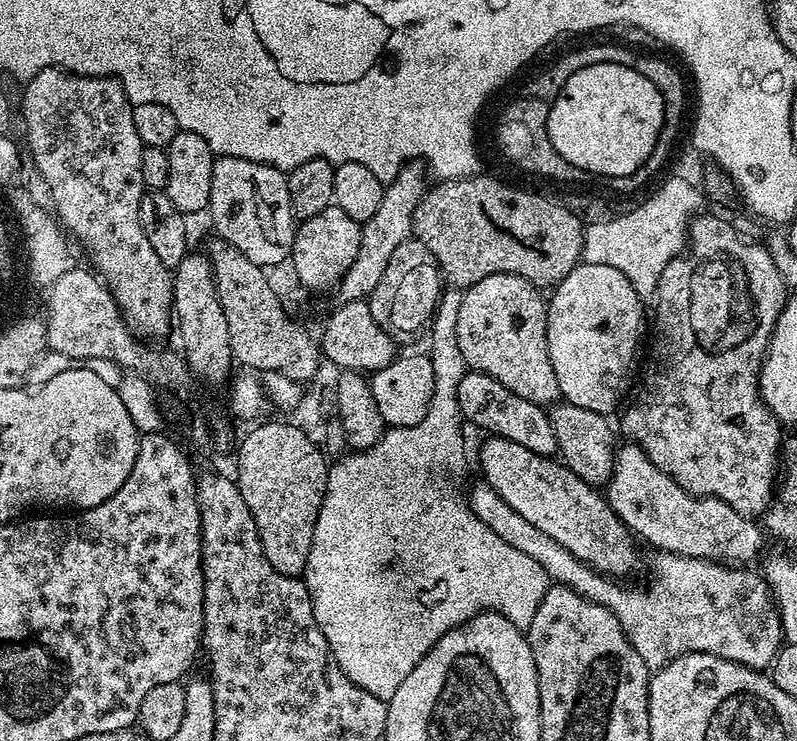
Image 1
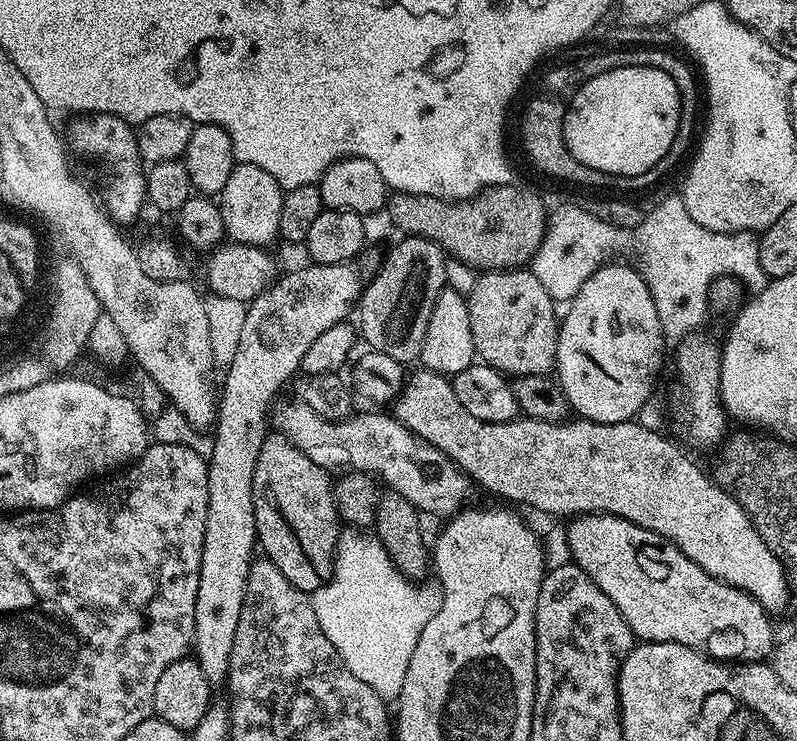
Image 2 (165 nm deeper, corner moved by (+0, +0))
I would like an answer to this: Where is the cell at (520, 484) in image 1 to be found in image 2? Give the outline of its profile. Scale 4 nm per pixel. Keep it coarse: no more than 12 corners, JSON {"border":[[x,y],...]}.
{"border":[[626,518],[567,525],[571,563],[640,642],[771,657],[773,617]]}

